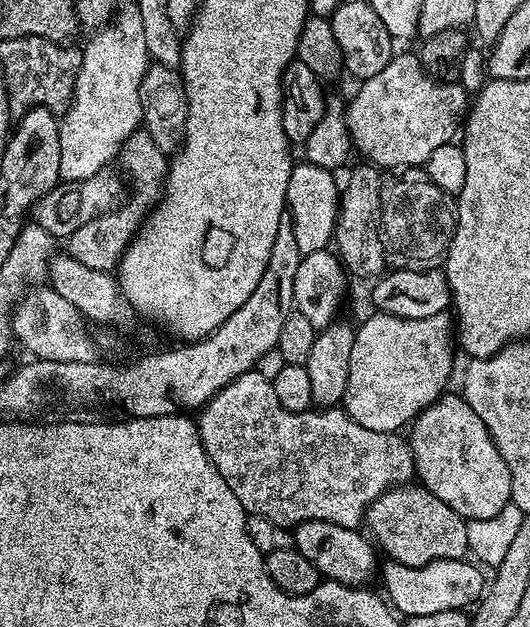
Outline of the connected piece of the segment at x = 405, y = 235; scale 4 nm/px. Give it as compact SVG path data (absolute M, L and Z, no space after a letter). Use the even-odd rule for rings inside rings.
M424 167L395 168L382 175L379 239L390 269L438 267L445 259L456 225L457 214L450 193L439 190Z

